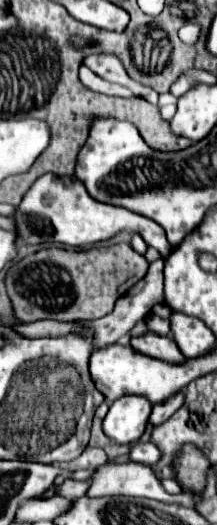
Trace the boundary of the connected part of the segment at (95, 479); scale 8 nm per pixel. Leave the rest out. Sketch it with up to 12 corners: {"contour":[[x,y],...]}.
{"contour":[[104,463],[86,497],[148,497],[195,508],[201,497],[170,495],[148,465]]}

